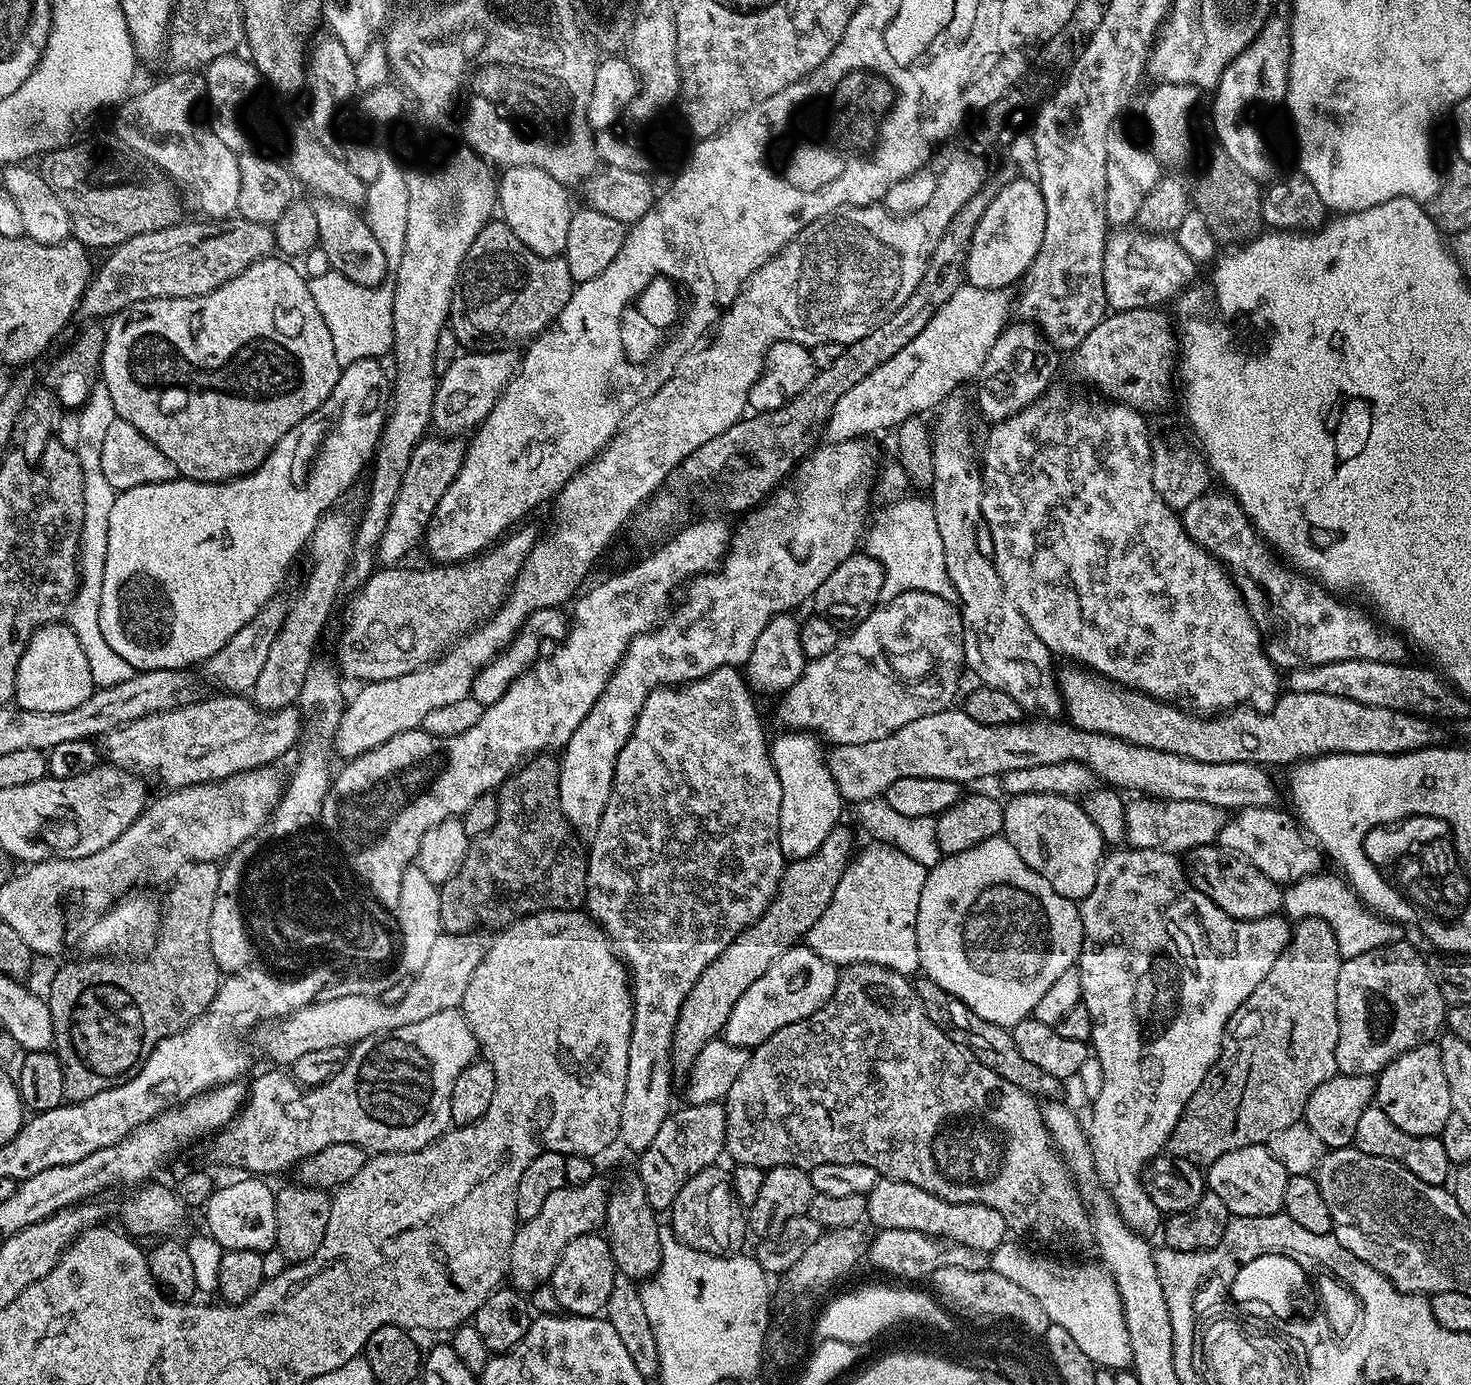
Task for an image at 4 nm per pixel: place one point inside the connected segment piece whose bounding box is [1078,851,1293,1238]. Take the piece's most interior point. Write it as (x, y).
(1160, 1011)

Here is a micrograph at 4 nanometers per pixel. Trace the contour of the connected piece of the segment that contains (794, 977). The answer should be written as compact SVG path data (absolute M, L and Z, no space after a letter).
M807 946L788 948L782 958L775 960L770 970L734 1002L734 1010L730 1010L730 1018L726 1018L722 1039L739 1048L758 1047L766 1038L782 1030L782 1026L805 1020L827 1004L834 994L837 979L837 965L819 956L814 949Z

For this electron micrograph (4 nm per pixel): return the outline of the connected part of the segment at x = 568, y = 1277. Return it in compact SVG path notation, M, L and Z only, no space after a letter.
M599 1233L580 1235L572 1239L559 1256L552 1271L550 1285L554 1289L559 1307L569 1315L599 1315L609 1300L613 1289L613 1280L618 1269L607 1239Z

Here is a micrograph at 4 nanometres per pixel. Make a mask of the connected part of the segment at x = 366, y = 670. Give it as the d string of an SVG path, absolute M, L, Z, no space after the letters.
M523 523L498 540L492 548L470 561L455 565L435 565L434 570L406 568L402 564L384 566L374 571L365 585L351 597L353 599L348 606L346 622L334 655L339 671L347 679L354 678L364 684L389 681L390 678L413 673L443 656L460 638L487 621L504 604L521 566L540 540L540 530L528 523Z

